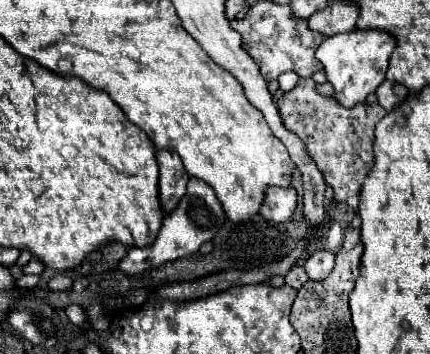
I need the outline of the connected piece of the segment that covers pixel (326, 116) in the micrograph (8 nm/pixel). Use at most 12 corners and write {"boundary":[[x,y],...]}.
{"boundary":[[312,78],[280,96],[286,130],[354,202],[374,166],[378,104],[352,110]]}

